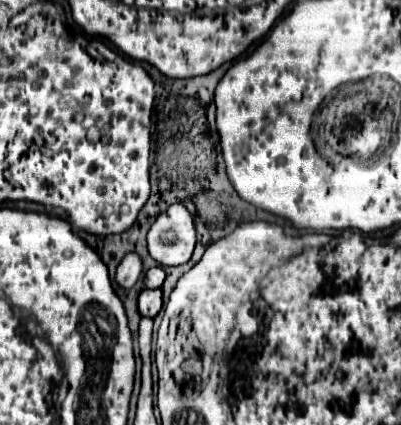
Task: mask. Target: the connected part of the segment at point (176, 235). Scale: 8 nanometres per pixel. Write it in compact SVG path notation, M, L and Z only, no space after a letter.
M183 204L159 214L147 234L149 254L159 266L185 264L195 248L195 220Z

